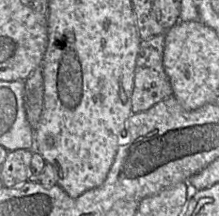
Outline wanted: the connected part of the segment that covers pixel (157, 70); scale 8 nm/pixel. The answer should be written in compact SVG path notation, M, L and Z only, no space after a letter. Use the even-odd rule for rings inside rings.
M165 34L142 40L137 55L132 112L148 110L173 95L170 80L163 65Z

